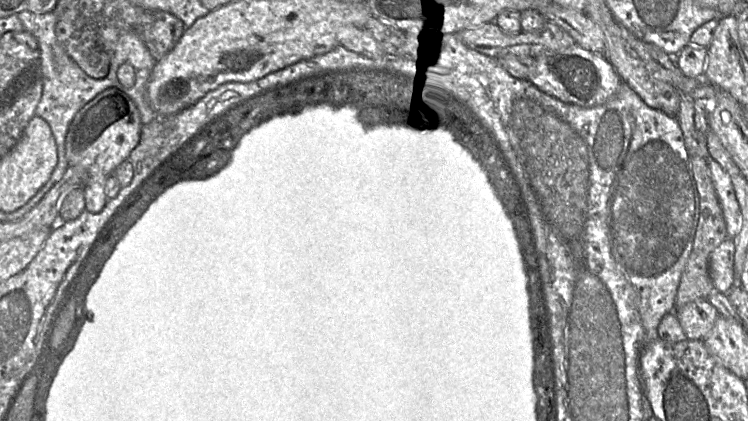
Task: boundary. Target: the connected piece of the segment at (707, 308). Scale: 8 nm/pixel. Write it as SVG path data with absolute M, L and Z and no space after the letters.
M698 299L674 311L688 339L702 340L720 315L707 299Z

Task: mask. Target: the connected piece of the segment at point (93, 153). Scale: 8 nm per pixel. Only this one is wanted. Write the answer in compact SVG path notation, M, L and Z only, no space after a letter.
M117 88L99 93L71 120L66 132L65 156L70 167L82 167L88 173L88 181L83 188L87 212L99 213L105 206L106 181L139 143L142 125L140 113L131 97Z

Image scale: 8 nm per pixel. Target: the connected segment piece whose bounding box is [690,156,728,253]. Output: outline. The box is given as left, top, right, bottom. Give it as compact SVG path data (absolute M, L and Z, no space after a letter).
M690 157L691 169L699 195L699 219L693 249L711 253L728 238L723 212L712 184L706 159Z

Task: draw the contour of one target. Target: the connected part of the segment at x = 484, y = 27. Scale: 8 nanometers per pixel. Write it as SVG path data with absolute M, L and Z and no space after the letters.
M546 21L538 30L531 32L520 31L518 34L509 34L498 27L496 23L488 22L474 28L464 29L454 36L469 48L496 59L508 54L535 58L545 52L558 51L575 44L572 36L549 21Z

